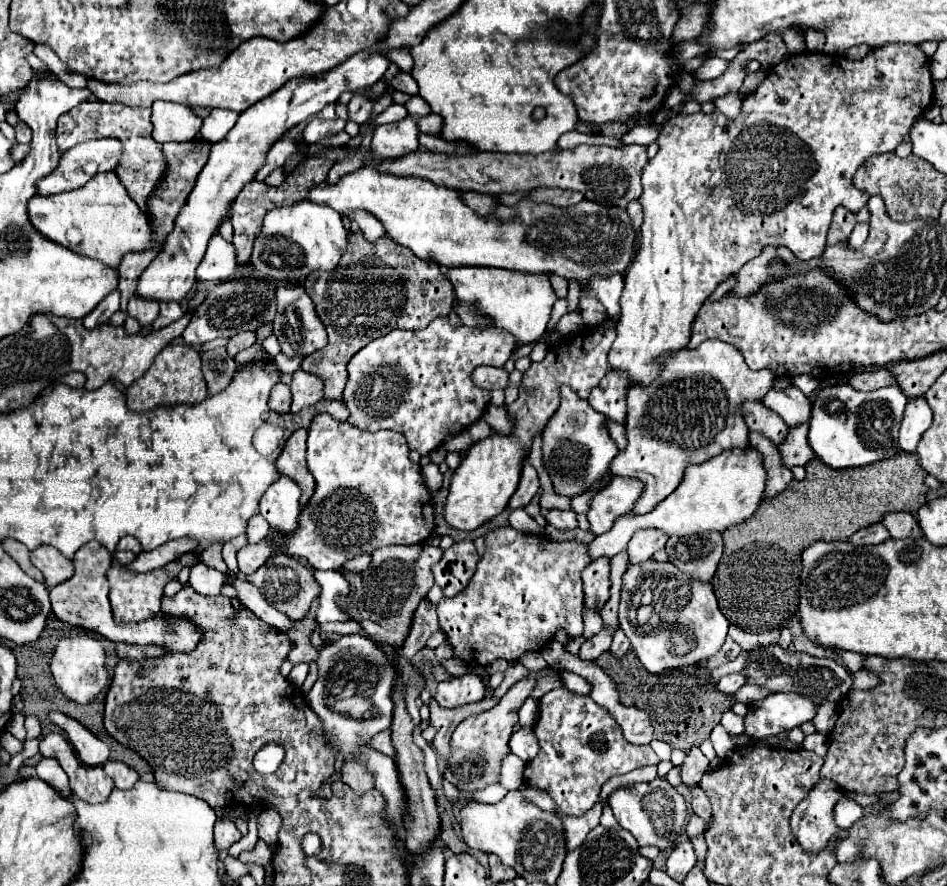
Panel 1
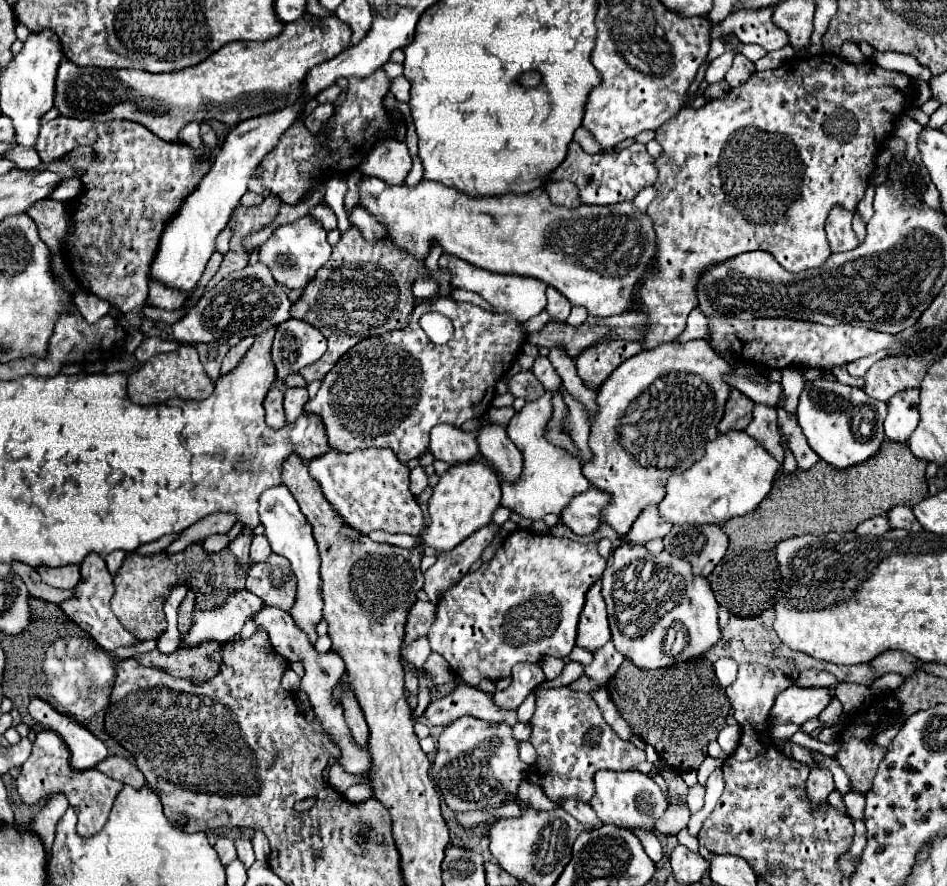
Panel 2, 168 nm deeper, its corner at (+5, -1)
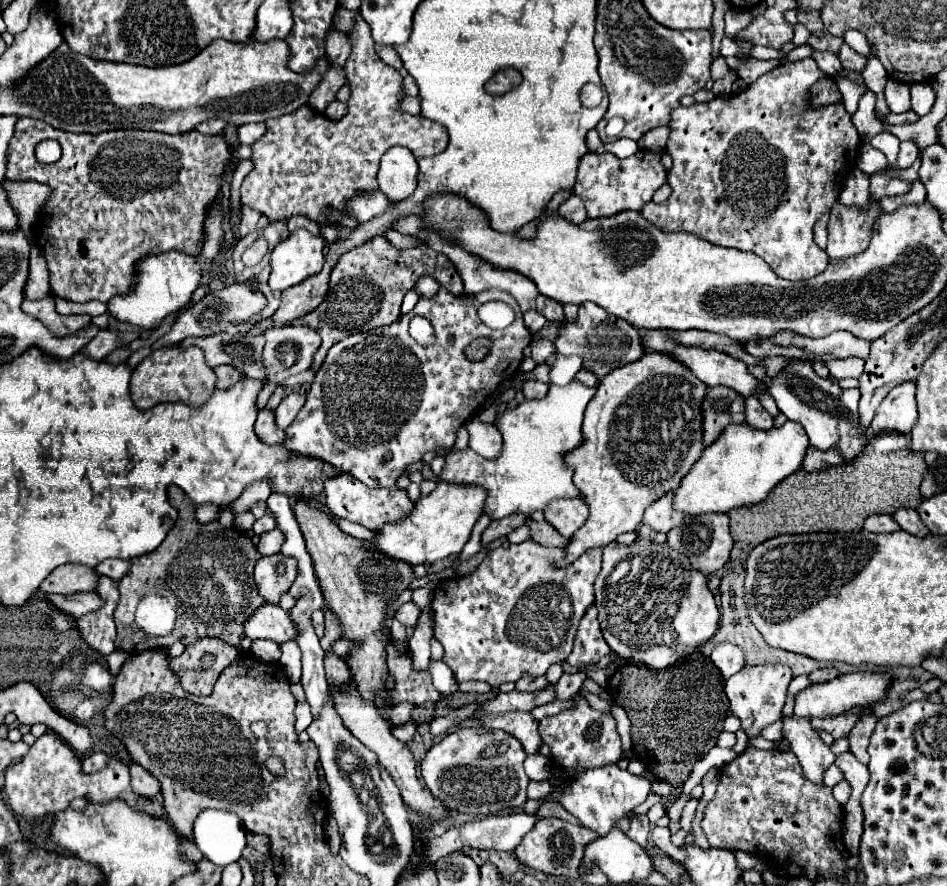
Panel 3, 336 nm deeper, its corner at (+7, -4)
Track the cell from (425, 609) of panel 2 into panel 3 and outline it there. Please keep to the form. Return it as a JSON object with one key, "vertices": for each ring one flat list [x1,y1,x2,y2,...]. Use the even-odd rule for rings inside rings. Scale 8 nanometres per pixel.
{"vertices":[[405,602,399,610,397,610,397,614,395,614,395,618,401,622,401,624,405,624,405,626,415,626,417,624,417,618,419,618,419,608,413,604,413,602]]}

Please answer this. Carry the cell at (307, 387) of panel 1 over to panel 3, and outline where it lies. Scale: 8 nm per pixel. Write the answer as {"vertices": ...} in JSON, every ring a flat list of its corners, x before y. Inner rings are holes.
{"vertices":[[291,392,283,398,283,402,279,404,279,408,275,410,275,422,281,430,285,430,293,420,295,416,299,414,301,406,305,404,305,394,301,392]]}

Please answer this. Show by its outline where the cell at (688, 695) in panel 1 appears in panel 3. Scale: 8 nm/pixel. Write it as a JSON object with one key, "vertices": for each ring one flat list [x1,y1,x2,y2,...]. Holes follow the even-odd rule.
{"vertices":[[689,654,671,668,651,670,643,664,623,664,607,680,605,692,627,712,631,720,633,752,647,770,671,786,687,782,691,768,715,744,729,714,723,676,709,656]]}

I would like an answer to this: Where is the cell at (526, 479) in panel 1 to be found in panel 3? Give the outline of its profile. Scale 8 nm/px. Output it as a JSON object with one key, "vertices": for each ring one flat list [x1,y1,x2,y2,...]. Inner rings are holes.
{"vertices":[[473,416,471,420,467,420,465,428,469,432,469,448,473,448,483,458,499,456,503,440,493,424,485,424,477,416]]}

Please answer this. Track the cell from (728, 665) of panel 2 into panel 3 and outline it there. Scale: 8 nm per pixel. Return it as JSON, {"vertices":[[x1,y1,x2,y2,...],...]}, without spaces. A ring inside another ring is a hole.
{"vertices":[[719,644,711,652,713,664,723,672,723,678,729,678,737,674,741,668,745,668,745,656,743,650,735,644]]}

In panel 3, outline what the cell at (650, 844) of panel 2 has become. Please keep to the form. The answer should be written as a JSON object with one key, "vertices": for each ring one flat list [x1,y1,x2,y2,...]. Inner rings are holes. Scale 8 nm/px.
{"vertices":[[635,816,631,820,631,828,629,828,627,836,631,840,635,840,639,846,647,848,647,836,649,836,649,832,651,832,651,824,649,824,647,816]]}

